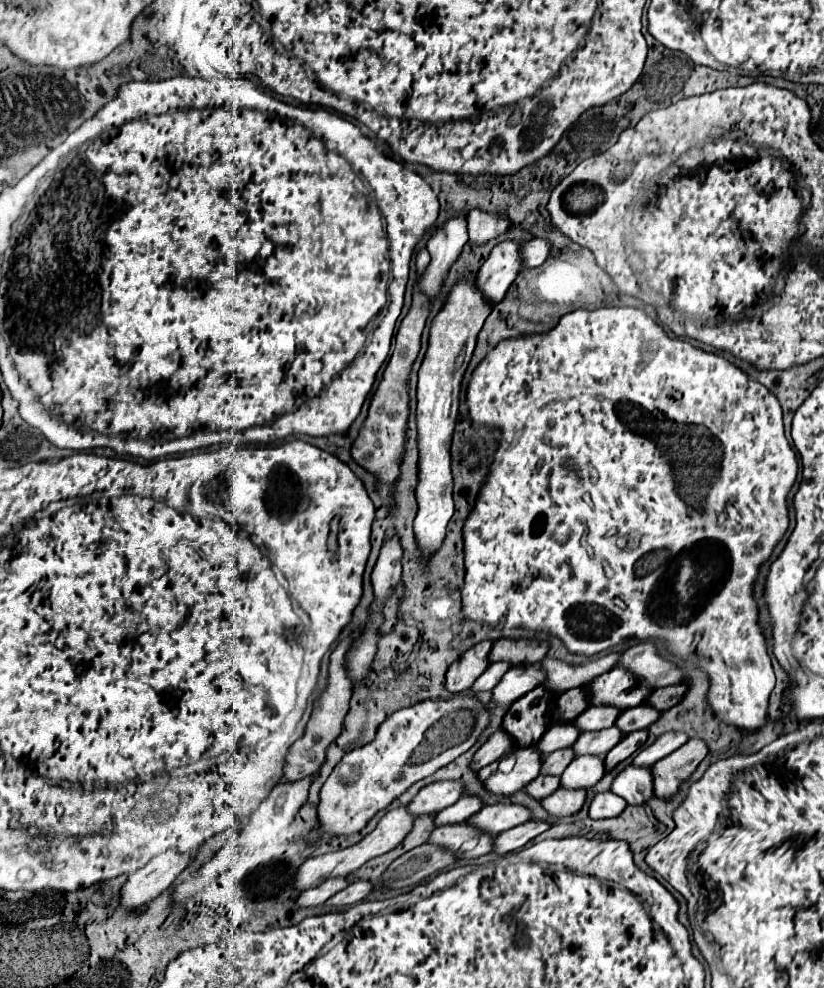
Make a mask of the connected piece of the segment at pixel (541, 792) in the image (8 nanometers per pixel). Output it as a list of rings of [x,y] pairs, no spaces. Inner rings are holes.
[[[539,775],[537,779],[533,779],[527,787],[525,787],[525,793],[533,799],[543,799],[547,795],[551,795],[555,789],[559,787],[559,777],[545,777],[545,775]]]

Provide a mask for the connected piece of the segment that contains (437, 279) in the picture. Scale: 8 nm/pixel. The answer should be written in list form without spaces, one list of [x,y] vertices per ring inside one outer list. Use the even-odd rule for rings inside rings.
[[[463,215],[449,219],[443,227],[437,229],[437,233],[427,243],[427,249],[431,253],[431,263],[421,275],[417,287],[425,297],[429,297],[431,303],[441,293],[443,279],[447,277],[451,265],[461,255],[465,243],[467,243],[467,221]]]

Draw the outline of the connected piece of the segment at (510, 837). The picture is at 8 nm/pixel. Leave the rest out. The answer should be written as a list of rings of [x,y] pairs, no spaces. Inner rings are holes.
[[[527,821],[523,825],[517,825],[515,829],[509,829],[509,831],[503,831],[499,835],[495,835],[495,841],[493,841],[493,853],[497,855],[505,855],[505,853],[511,853],[515,849],[521,849],[527,841],[531,841],[533,837],[537,837],[539,833],[547,831],[551,825],[545,823],[545,821]]]

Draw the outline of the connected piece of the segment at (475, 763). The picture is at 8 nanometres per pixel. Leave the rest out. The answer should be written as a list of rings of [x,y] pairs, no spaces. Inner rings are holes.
[[[495,731],[493,735],[489,735],[489,739],[475,751],[473,759],[471,759],[471,771],[479,771],[485,765],[497,761],[499,757],[503,757],[507,751],[513,749],[513,741],[505,731]]]

